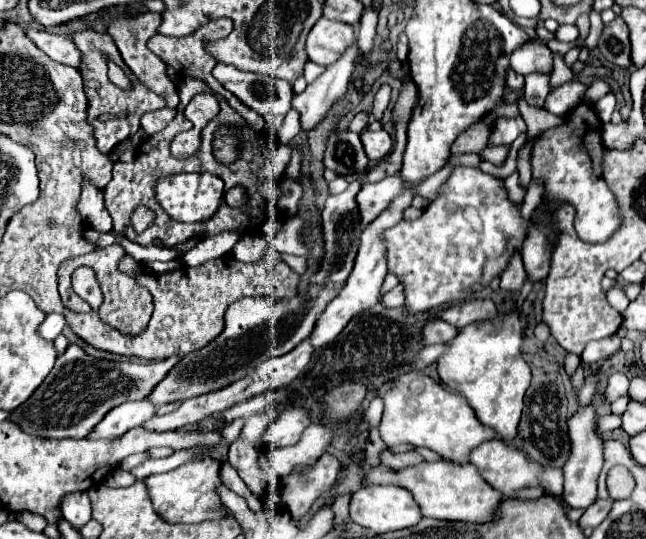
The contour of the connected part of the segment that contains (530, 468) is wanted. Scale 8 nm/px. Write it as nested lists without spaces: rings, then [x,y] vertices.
[[[491,439],[491,441],[477,445],[469,455],[469,463],[473,463],[479,469],[481,477],[503,495],[509,495],[511,491],[517,491],[529,485],[543,485],[547,495],[562,495],[563,493],[563,471],[561,469],[541,467],[537,463],[531,463],[527,457],[523,457],[519,449],[503,443],[501,439]]]

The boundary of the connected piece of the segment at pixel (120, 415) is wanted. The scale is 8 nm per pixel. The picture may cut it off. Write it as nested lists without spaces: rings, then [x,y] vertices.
[[[129,401],[123,403],[115,409],[111,409],[111,413],[107,413],[107,417],[95,427],[95,431],[89,437],[117,437],[123,435],[127,429],[137,427],[145,421],[149,421],[151,417],[155,417],[157,405],[151,401]]]

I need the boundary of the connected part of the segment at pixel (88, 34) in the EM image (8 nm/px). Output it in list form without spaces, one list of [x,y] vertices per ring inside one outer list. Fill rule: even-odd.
[[[81,29],[81,31],[75,31],[71,33],[71,39],[75,43],[75,47],[79,49],[81,53],[81,65],[79,65],[79,71],[83,75],[83,85],[85,85],[85,95],[89,99],[89,107],[87,107],[87,123],[91,123],[93,127],[93,137],[95,137],[95,145],[97,149],[107,155],[117,143],[121,143],[123,139],[129,139],[133,133],[139,131],[139,117],[145,113],[145,111],[155,111],[155,109],[161,109],[165,107],[165,99],[153,91],[149,91],[147,87],[133,83],[131,89],[121,89],[117,87],[115,83],[109,81],[107,77],[107,61],[105,59],[111,59],[115,61],[123,73],[129,77],[129,67],[123,63],[113,39],[109,33],[97,33],[95,29]],[[99,115],[115,115],[113,119],[107,119],[105,123],[97,121]]]

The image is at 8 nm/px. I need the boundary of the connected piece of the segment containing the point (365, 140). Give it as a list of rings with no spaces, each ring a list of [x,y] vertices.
[[[365,129],[361,133],[361,143],[363,143],[363,149],[371,161],[381,161],[391,151],[393,139],[383,129],[379,129],[379,131]]]

